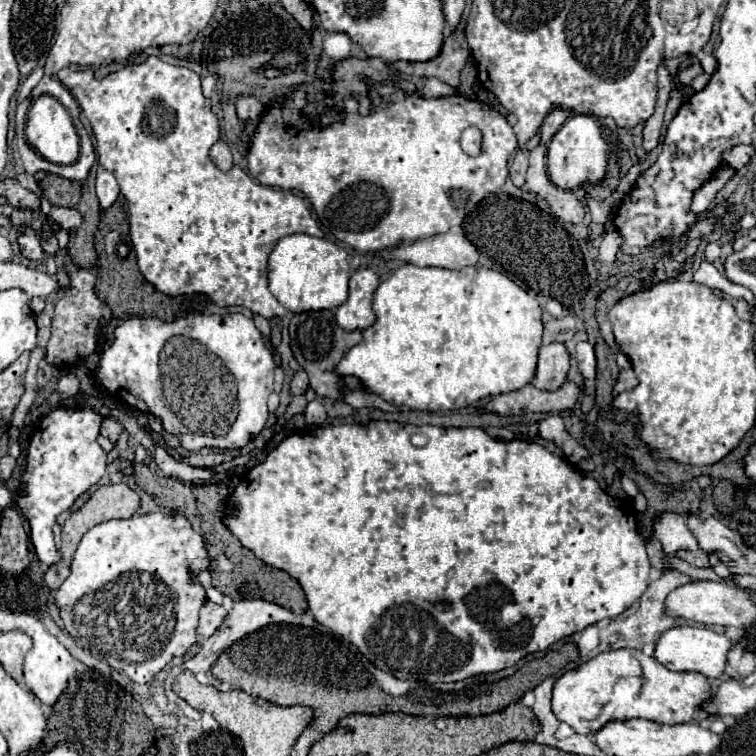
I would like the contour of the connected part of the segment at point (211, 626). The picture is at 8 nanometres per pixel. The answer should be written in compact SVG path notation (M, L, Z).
M205 600L203 608L201 608L201 614L199 614L199 628L197 628L197 634L203 636L203 638L211 636L211 634L219 628L219 624L223 622L225 614L227 614L227 610L225 610L223 606L217 606L217 604Z

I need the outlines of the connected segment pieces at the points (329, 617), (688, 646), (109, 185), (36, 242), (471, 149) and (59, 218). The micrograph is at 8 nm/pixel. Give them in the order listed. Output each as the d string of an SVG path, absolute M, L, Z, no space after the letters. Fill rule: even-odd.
M383 420L370 421L367 425L358 423L342 423L341 426L327 426L327 428L317 428L311 434L293 434L289 438L285 438L273 452L269 452L269 456L265 458L265 462L257 464L253 470L249 470L241 484L235 488L233 492L233 504L235 504L235 512L231 518L225 520L227 528L233 532L233 536L239 538L239 542L249 548L257 558L261 558L265 564L285 570L289 576L293 576L301 588L305 590L307 602L309 602L309 610L313 612L315 620L323 626L327 626L329 630L333 630L335 634L343 636L345 640L349 640L351 644L355 644L359 648L361 654L365 654L377 668L393 674L395 678L401 680L421 680L421 682L459 682L477 674L487 674L487 672L499 672L503 668L513 666L517 660L521 660L527 654L533 652L541 652L547 650L551 644L555 644L557 640L563 640L575 632L581 632L583 628L587 628L589 624L595 624L603 618L615 618L619 614L623 614L633 602L639 600L639 596L647 590L650 583L650 571L652 569L647 550L645 550L645 540L639 536L637 532L637 518L635 518L635 510L631 506L627 506L625 502L611 498L609 494L605 494L597 480L583 476L575 466L571 466L567 460L555 454L551 454L549 450L545 450L539 444L531 444L525 440L495 440L489 434L485 434L481 428L437 428L437 426L411 426L411 424L397 424L397 422L383 422ZM421 432L429 438L429 444L423 448L415 448L409 442L409 436Z
M675 626L659 636L657 646L655 646L655 658L669 670L679 670L679 672L695 670L707 678L719 678L725 670L725 658L727 658L729 648L731 648L731 642L709 628Z
M105 168L97 170L95 188L97 188L97 198L99 198L99 204L103 210L109 208L119 196L119 184L117 184L115 176L111 172L107 172Z
M21 228L21 236L17 240L21 254L31 258L31 260L39 260L43 258L43 250L41 250L41 240L39 236L31 230L31 228Z
M469 126L469 128L463 130L463 136L461 136L461 148L463 148L463 152L467 152L469 156L479 156L481 142L483 142L483 136L481 136L479 128Z
M53 208L51 214L53 214L53 220L59 222L67 232L77 230L77 226L81 224L81 214L75 208Z

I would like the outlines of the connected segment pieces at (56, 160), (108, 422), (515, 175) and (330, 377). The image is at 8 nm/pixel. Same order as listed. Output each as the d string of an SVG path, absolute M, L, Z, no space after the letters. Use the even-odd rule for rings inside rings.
M43 94L37 98L37 104L31 104L27 116L27 126L25 126L25 136L31 148L39 152L45 160L53 164L71 164L79 156L79 136L73 128L69 112L59 104L55 98Z
M105 418L101 424L101 436L107 436L111 442L117 442L119 434L123 432L123 424L115 418Z
M517 152L509 166L509 178L517 188L525 184L525 172L527 172L527 152Z
M317 310L317 312L299 312L293 314L289 324L289 336L291 336L291 350L295 354L295 360L301 364L301 368L309 376L309 386L319 394L327 398L339 398L337 384L345 378L339 378L333 374L333 366L341 360L341 356L361 342L361 332L345 332L337 326L335 316L331 310Z

